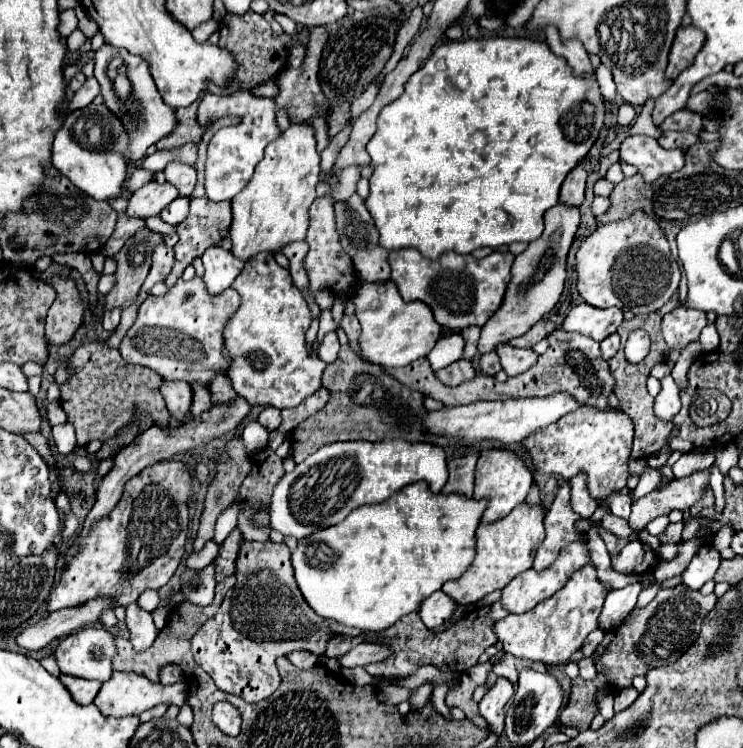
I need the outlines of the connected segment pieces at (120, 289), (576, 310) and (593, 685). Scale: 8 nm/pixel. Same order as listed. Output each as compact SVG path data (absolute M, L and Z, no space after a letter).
M149 227L139 229L133 237L127 239L123 249L115 255L117 261L117 283L111 293L105 295L105 309L111 311L115 307L127 309L137 301L139 289L151 269L151 257L157 245L163 243L163 235L151 231Z
M581 303L569 311L561 329L587 335L595 341L603 341L605 337L617 331L621 321L623 321L621 309L597 309L589 307L589 303Z
M597 675L597 679L593 681L585 681L581 677L573 679L573 689L571 689L571 699L567 703L567 707L561 711L559 721L565 727L575 727L579 731L589 729L591 719L597 713L595 707L595 691L607 687L607 679L605 675Z

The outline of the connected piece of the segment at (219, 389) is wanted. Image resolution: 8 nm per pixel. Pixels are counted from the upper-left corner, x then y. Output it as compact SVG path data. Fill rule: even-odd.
M217 375L217 379L213 379L211 383L211 401L215 403L229 403L235 399L235 391L229 383L229 379L225 375Z

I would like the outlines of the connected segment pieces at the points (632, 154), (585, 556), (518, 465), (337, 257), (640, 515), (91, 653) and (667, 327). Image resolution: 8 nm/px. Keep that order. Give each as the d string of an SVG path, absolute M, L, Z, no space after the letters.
M629 135L621 143L621 161L637 167L637 173L643 177L645 183L653 183L661 175L669 175L679 171L685 165L685 149L663 149L657 139L647 135Z
M571 543L567 547L563 547L559 559L545 571L537 573L535 569L527 569L523 571L521 575L517 575L515 579L509 581L509 585L505 585L501 589L501 603L505 609L509 609L511 613L525 613L529 609L533 609L539 601L551 597L557 589L561 589L565 585L565 581L577 571L581 569L585 563L589 561L589 549L587 549L587 543Z
M485 449L481 451L481 457L477 461L477 473L475 473L475 499L487 497L489 499L489 507L483 513L483 523L491 523L497 521L501 517L505 517L515 505L523 503L529 487L533 483L533 475L531 469L525 465L525 459L519 457L515 451L509 449Z
M323 195L323 197L317 197L317 201L309 209L309 231L307 231L309 253L303 261L303 265L305 265L305 271L309 275L307 293L313 301L317 299L319 291L329 291L331 295L349 301L353 297L353 293L357 291L359 283L361 283L361 277L353 269L353 261L341 249L341 243L339 243L339 237L337 237L337 231L335 231L333 205L335 205L333 195Z
M711 467L697 471L685 479L673 479L665 489L651 491L645 497L641 497L631 507L631 517L629 517L631 529L639 531L649 521L661 515L669 515L673 509L687 511L705 495L705 489L709 487L709 477L711 477Z
M103 627L79 629L61 639L55 657L61 673L105 683L113 673L111 661L115 657L115 635Z
M679 305L671 313L663 315L661 333L669 349L685 349L689 343L699 339L701 329L705 325L707 325L707 317L703 311L695 311Z

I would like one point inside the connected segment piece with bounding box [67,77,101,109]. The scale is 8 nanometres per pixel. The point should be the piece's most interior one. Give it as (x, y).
(90, 90)

